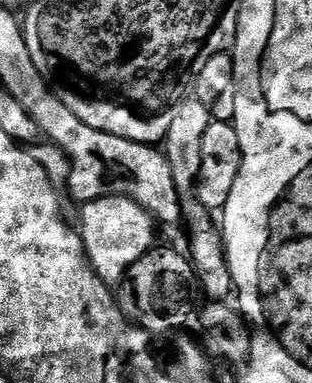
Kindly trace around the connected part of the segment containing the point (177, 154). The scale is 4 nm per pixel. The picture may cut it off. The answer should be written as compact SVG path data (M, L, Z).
M192 97L181 100L171 117L171 125L163 140L163 150L175 177L175 189L181 197L181 213L184 222L189 222L189 251L191 262L199 280L199 291L213 301L225 301L234 294L235 283L229 277L229 261L225 257L225 240L222 232L212 223L210 212L197 200L195 190L201 176L201 154L203 153L203 133L207 133L211 122L209 107L203 101Z

